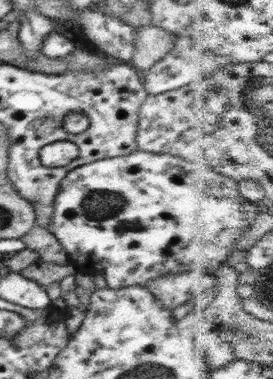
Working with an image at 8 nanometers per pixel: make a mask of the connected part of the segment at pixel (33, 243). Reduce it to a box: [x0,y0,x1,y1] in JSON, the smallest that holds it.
[20,225,70,265]

